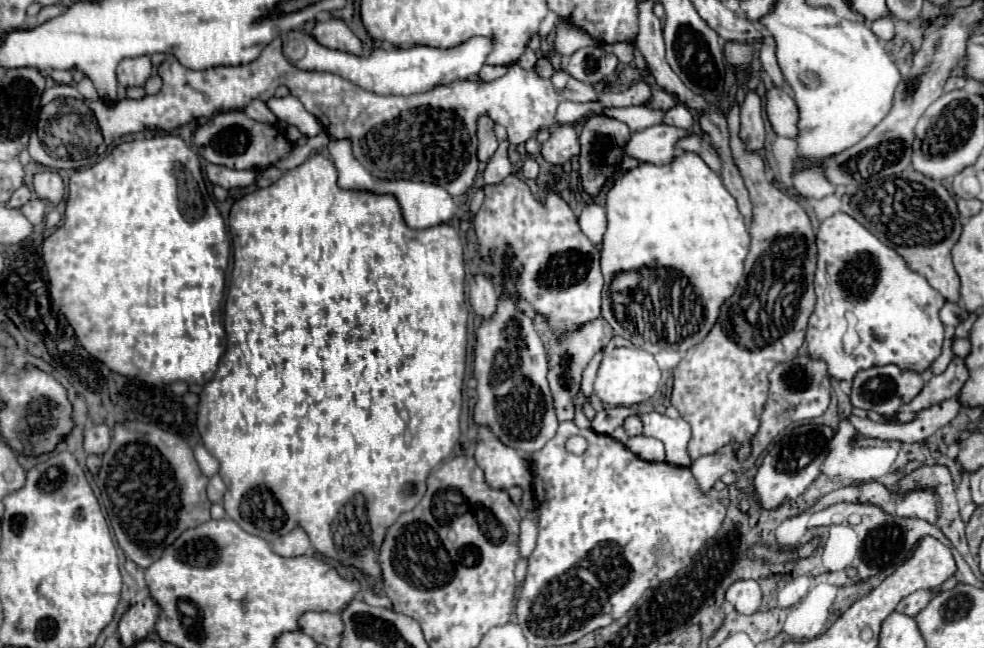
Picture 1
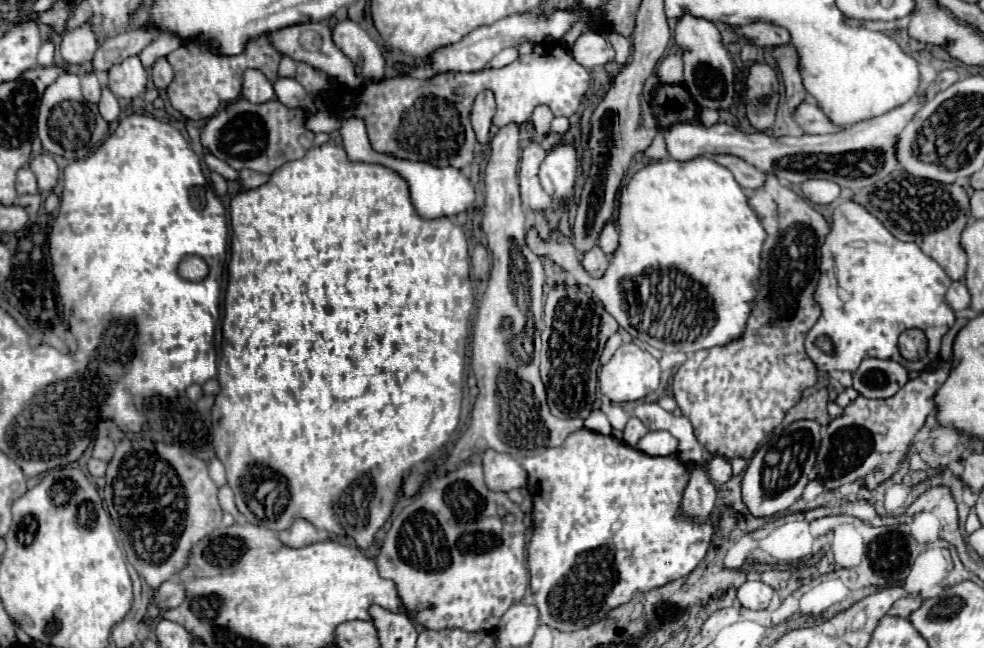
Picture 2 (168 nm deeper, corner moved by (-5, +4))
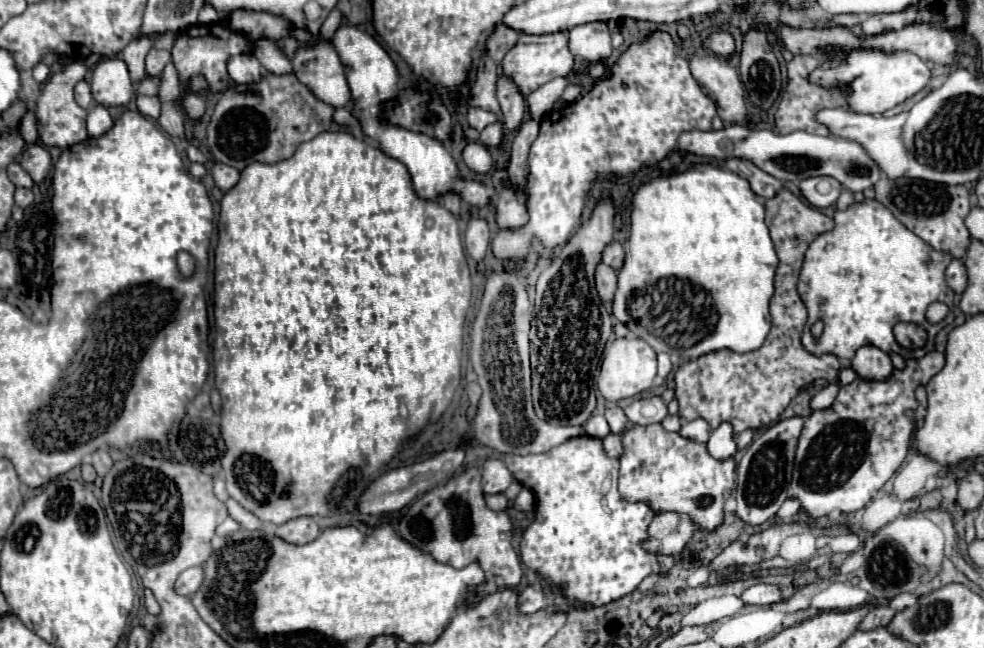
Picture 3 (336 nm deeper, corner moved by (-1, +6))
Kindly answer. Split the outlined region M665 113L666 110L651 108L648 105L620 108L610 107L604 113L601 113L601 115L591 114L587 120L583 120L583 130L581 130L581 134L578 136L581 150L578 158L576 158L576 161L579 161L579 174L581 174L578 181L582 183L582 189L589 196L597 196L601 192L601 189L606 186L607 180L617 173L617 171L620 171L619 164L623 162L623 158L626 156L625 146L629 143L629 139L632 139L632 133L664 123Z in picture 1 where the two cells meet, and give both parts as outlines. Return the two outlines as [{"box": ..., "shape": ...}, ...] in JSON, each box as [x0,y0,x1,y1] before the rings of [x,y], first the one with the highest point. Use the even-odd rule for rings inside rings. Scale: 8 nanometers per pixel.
[{"box":[604,105,666,133],"shape":[[[645,105],[620,108],[610,107],[604,113],[607,117],[613,117],[629,125],[629,129],[632,129],[632,133],[635,133],[664,123],[666,110]]]},{"box":[576,113,632,196],"shape":[[[605,113],[589,115],[587,120],[583,120],[582,129],[578,136],[581,150],[576,158],[576,161],[579,161],[579,174],[581,174],[578,181],[582,183],[582,189],[589,196],[597,196],[606,186],[607,180],[620,171],[619,164],[626,156],[625,146],[629,143],[629,139],[632,139],[632,129],[613,117],[607,117]]]}]

